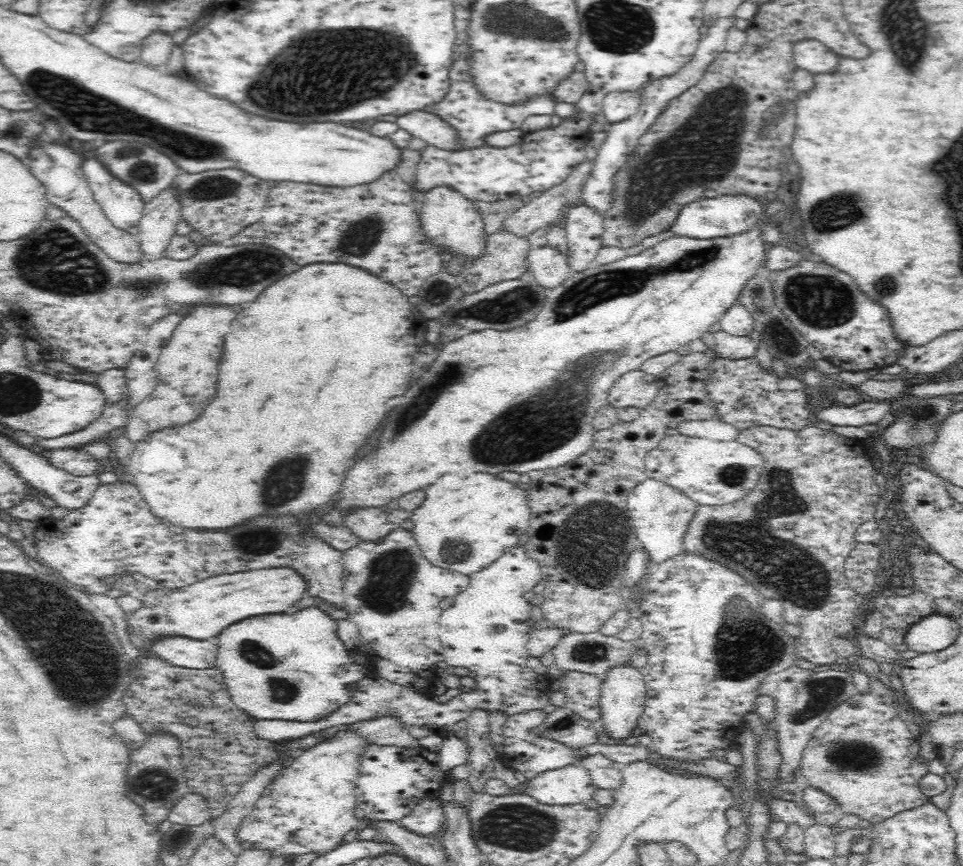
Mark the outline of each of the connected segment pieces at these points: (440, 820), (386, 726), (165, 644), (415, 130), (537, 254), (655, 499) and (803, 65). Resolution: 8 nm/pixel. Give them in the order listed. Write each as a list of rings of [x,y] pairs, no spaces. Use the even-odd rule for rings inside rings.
[[[435,799],[419,801],[411,811],[406,817],[396,820],[395,824],[420,836],[437,835],[444,826],[444,815]]]
[[[380,718],[372,721],[363,721],[352,724],[354,729],[364,733],[370,744],[406,747],[416,749],[419,745],[417,739],[412,738],[403,726],[390,718]]]
[[[172,636],[154,642],[151,652],[174,666],[196,670],[217,666],[217,645],[214,640],[192,640]]]
[[[423,109],[407,112],[394,118],[397,128],[406,130],[413,137],[433,144],[438,148],[452,148],[452,129],[448,128],[437,116]]]
[[[552,244],[535,248],[529,246],[526,257],[532,279],[545,289],[554,288],[572,275],[566,267],[565,253]]]
[[[647,476],[632,486],[625,496],[625,510],[636,528],[637,543],[654,556],[652,562],[672,556],[674,552],[678,552],[678,548],[684,548],[683,538],[698,505],[695,500],[680,490]]]
[[[802,40],[794,45],[792,57],[794,67],[818,76],[818,74],[832,74],[840,64],[840,56],[828,50],[825,44],[814,40]]]

